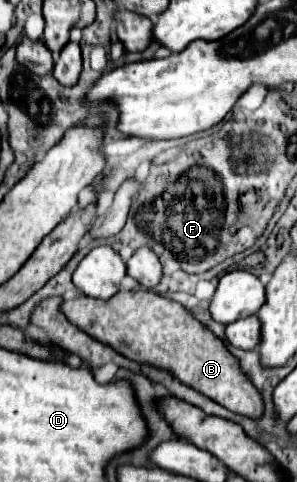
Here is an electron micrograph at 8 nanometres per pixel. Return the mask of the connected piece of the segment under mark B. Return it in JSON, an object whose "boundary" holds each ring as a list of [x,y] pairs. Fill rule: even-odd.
{"boundary":[[[120,290],[112,300],[96,300],[82,296],[62,304],[64,314],[72,324],[90,334],[92,338],[112,346],[126,358],[148,362],[174,372],[184,384],[216,400],[224,408],[246,418],[260,418],[264,414],[262,394],[240,366],[240,360],[228,352],[224,342],[204,328],[196,318],[178,302],[160,296],[152,290],[124,292]]]}

